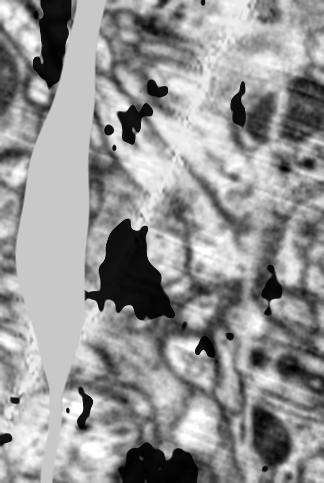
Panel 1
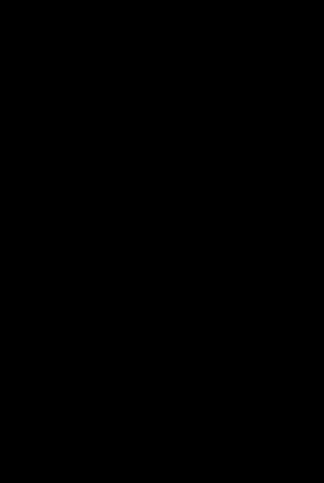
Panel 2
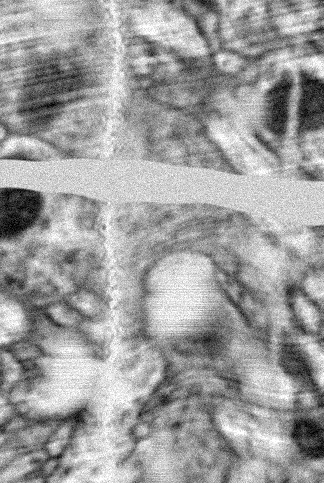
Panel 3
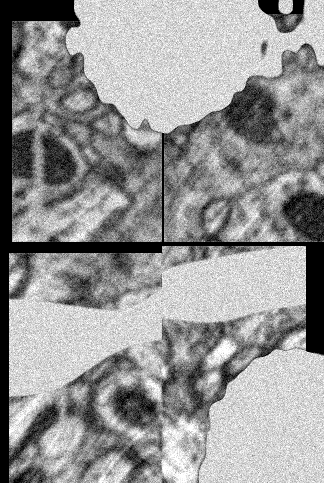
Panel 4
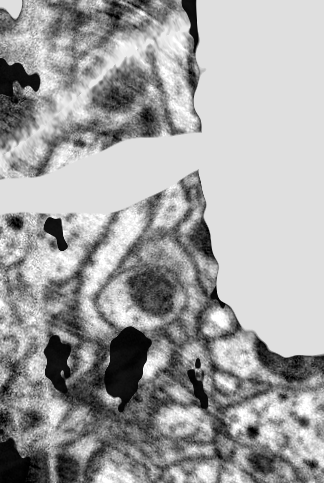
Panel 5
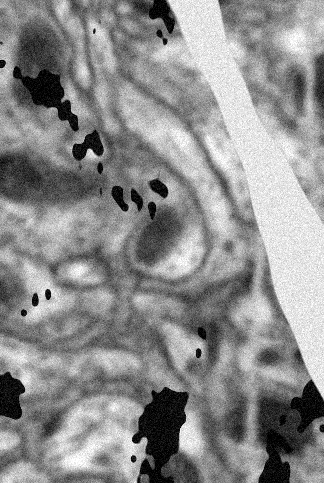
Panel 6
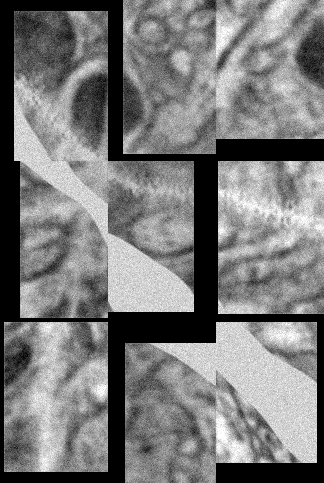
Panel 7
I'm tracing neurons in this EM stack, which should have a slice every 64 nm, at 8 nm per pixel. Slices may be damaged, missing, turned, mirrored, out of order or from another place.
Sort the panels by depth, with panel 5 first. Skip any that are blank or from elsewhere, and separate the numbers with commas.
5, 6, 1, 7, 4, 3

